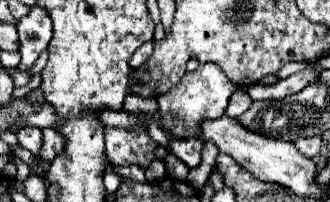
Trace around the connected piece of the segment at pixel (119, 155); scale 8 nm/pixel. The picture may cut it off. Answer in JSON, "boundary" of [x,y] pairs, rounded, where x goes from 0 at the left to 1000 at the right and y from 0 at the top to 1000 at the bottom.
{"boundary":[[[321,634],[315,683],[321,772],[358,822],[424,812],[430,832],[442,832],[467,792],[467,743],[479,713],[448,673],[448,644],[436,634],[394,653],[364,634]]]}

